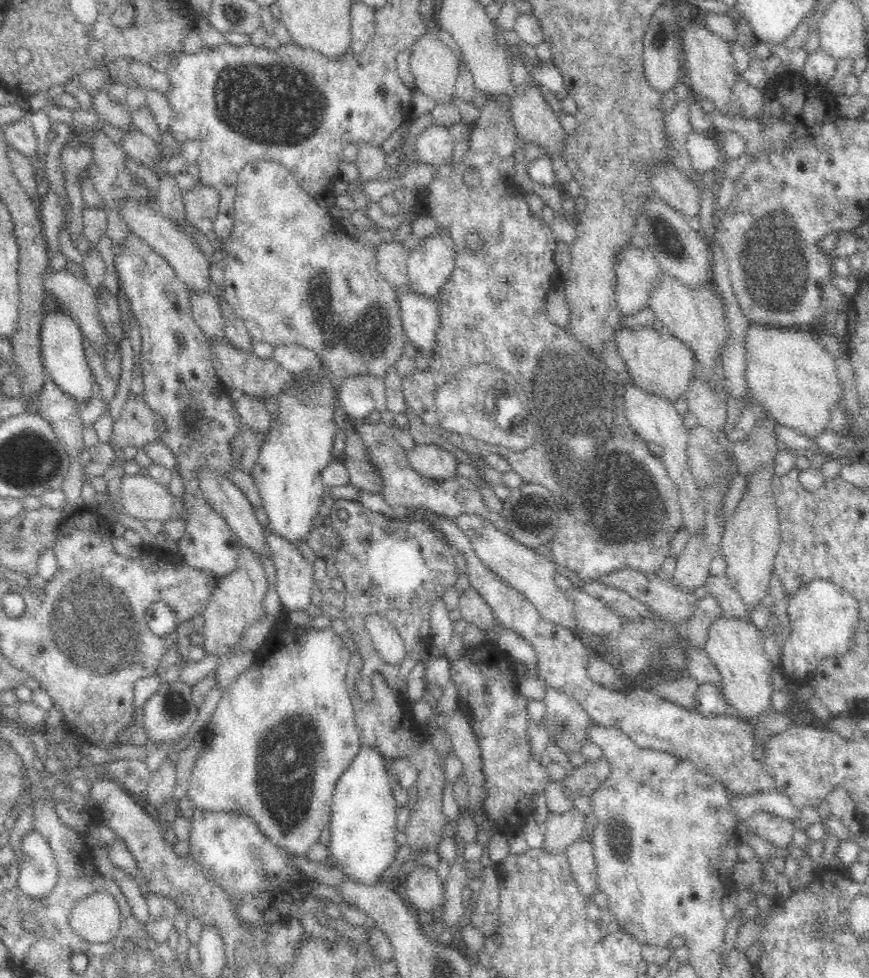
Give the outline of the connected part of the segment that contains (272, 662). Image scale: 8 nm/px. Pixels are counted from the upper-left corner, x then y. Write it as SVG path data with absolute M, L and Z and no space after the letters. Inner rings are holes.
M269 532L267 540L274 556L275 585L283 619L274 626L270 640L258 650L253 663L224 691L210 722L199 733L202 748L198 750L188 779L187 795L195 808L207 811L240 809L252 815L274 843L298 855L306 855L319 840L324 825L329 824L338 780L346 774L362 748L354 722L356 713L349 699L351 652L331 626L310 629L285 620L288 613L308 610L311 604L313 563L290 540Z

